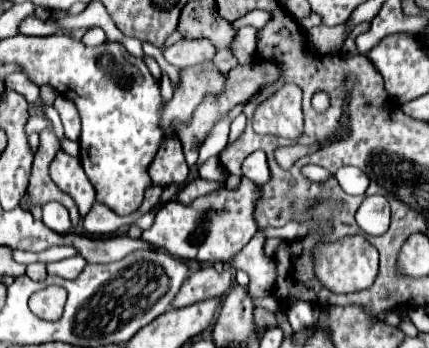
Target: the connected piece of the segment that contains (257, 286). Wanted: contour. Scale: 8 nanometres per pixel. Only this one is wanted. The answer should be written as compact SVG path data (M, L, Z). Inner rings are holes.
M257 233L247 247L241 249L239 255L235 255L235 269L245 271L251 279L251 295L263 297L269 295L273 281L275 281L275 267L273 259L263 253L263 235Z

